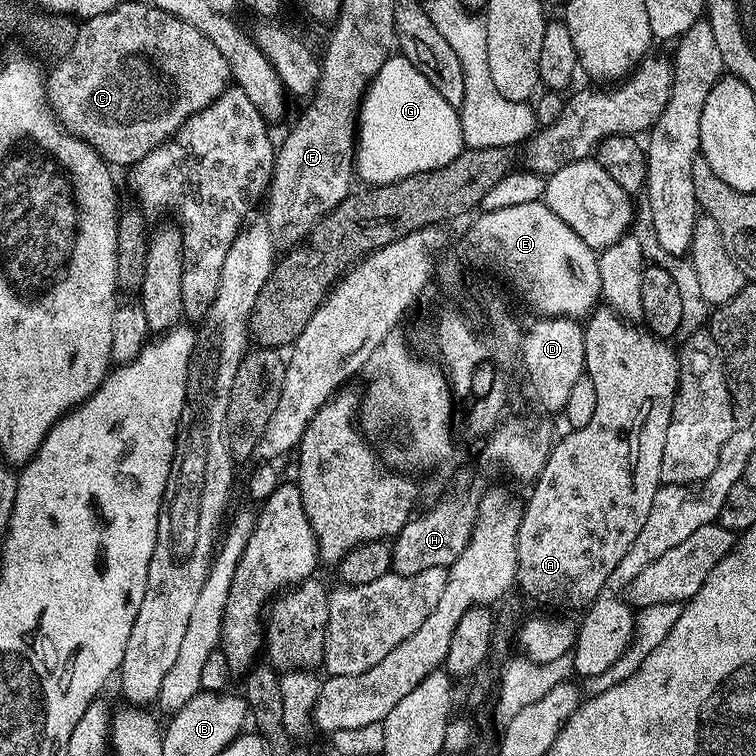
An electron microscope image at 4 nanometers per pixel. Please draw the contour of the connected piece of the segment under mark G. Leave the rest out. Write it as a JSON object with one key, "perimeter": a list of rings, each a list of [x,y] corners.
{"perimeter":[[[392,54],[360,103],[355,171],[369,185],[395,184],[410,175],[444,167],[466,148],[460,113],[422,78],[406,57]]]}

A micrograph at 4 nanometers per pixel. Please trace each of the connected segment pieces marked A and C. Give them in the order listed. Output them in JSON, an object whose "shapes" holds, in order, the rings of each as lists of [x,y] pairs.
{"shapes":[[[[600,306],[587,317],[584,329],[584,345],[586,346],[586,358],[584,359],[584,370],[594,381],[595,396],[598,403],[594,409],[594,415],[590,417],[590,422],[586,426],[571,429],[560,441],[551,445],[548,461],[546,466],[540,471],[534,483],[531,485],[532,493],[529,494],[528,500],[524,504],[524,513],[522,522],[518,526],[518,566],[516,567],[516,584],[532,600],[537,600],[540,604],[549,604],[552,610],[568,610],[564,608],[587,609],[588,605],[605,591],[604,583],[606,578],[622,562],[626,550],[634,546],[634,538],[638,538],[638,530],[646,526],[646,518],[650,515],[650,506],[654,506],[654,494],[662,486],[660,475],[666,468],[666,462],[662,458],[662,446],[666,446],[666,426],[670,426],[670,414],[676,401],[676,387],[680,381],[680,357],[671,348],[671,343],[657,338],[631,323],[625,322],[617,316],[611,308]]],[[[122,2],[113,12],[87,17],[80,24],[80,33],[70,50],[70,54],[59,57],[57,64],[60,65],[49,76],[48,73],[46,76],[47,107],[60,127],[69,136],[86,142],[109,166],[117,166],[116,164],[131,166],[136,164],[150,149],[156,148],[157,145],[175,136],[176,131],[186,120],[191,118],[194,113],[200,112],[207,104],[211,104],[212,101],[216,100],[230,84],[230,73],[226,58],[222,58],[218,46],[214,46],[214,42],[210,42],[210,38],[206,38],[206,34],[202,34],[197,28],[190,26],[190,22],[182,22],[182,18],[178,18],[174,14],[166,14],[166,10],[158,10],[154,6],[146,6],[142,2],[136,2],[136,4]]]]}

